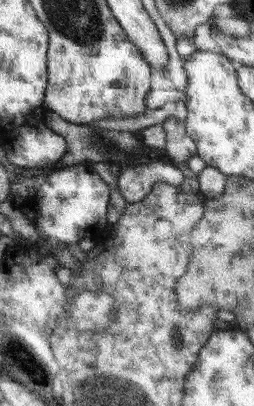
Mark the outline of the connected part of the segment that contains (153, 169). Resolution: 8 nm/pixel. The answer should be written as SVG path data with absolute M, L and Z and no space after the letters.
M150 161L137 167L124 164L121 165L116 188L120 195L132 204L143 200L157 181L179 186L183 180L185 174L175 163Z

